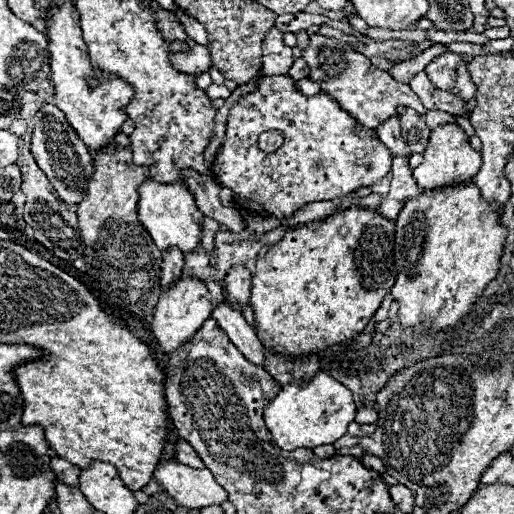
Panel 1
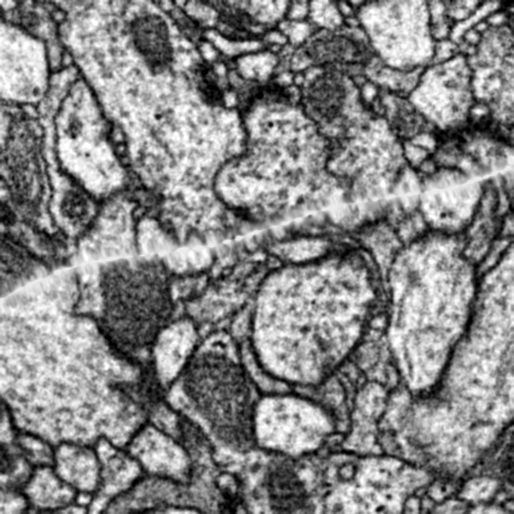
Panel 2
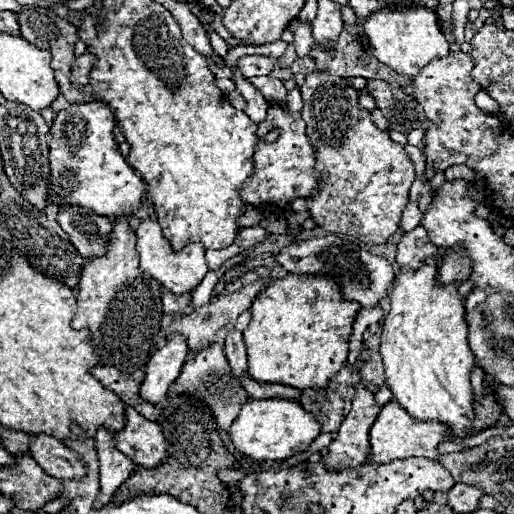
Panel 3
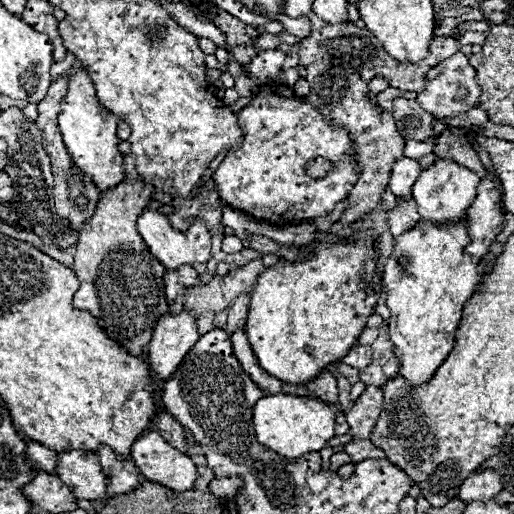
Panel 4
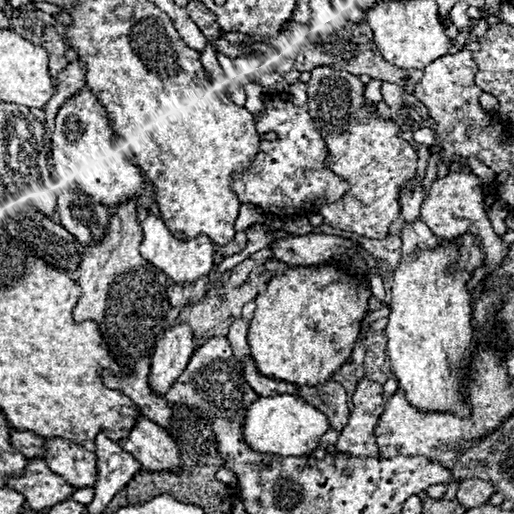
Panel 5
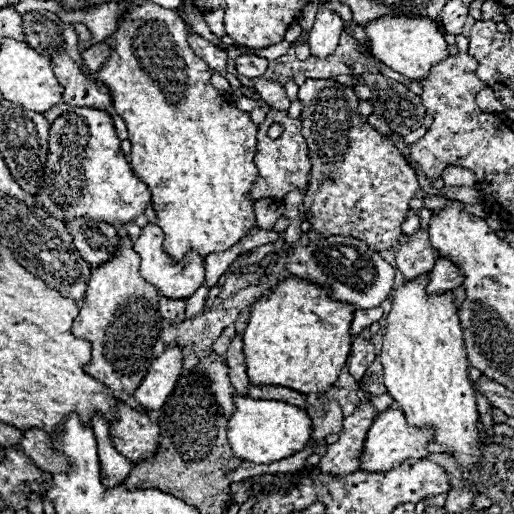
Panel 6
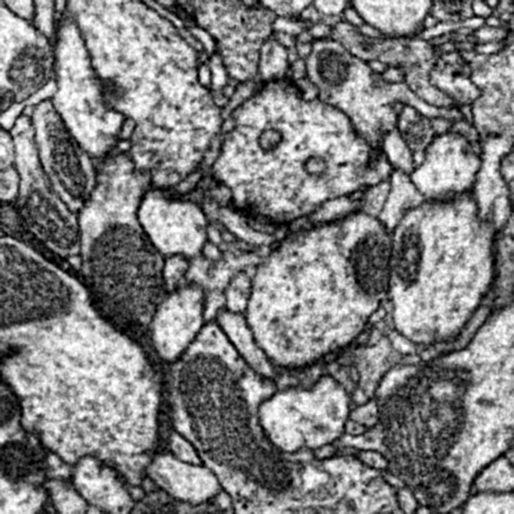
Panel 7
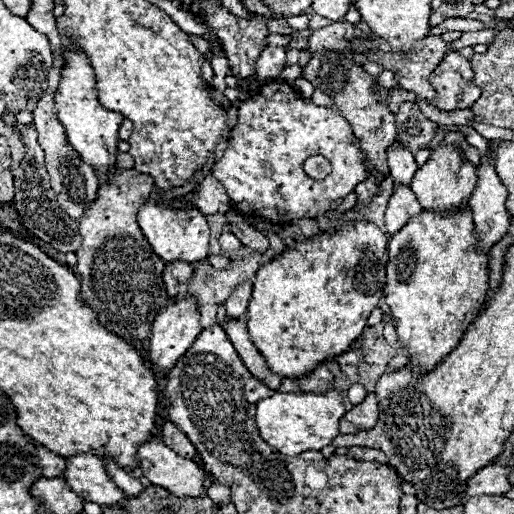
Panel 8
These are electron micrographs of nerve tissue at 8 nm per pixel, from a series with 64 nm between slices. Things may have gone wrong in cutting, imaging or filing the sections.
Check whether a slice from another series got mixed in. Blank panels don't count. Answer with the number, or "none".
none

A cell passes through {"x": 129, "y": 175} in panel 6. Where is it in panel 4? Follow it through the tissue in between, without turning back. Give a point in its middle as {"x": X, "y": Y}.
{"x": 90, "y": 133}

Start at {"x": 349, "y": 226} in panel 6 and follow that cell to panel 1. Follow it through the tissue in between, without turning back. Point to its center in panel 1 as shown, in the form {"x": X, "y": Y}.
{"x": 370, "y": 94}

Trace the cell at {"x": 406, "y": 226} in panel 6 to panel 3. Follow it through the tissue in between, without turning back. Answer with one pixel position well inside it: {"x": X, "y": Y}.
{"x": 412, "y": 217}

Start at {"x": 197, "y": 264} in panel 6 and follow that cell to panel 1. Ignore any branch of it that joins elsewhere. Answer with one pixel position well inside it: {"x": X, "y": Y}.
{"x": 168, "y": 211}

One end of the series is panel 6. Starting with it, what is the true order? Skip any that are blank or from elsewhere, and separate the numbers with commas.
6, 3, 5, 2, 4, 8, 7, 1

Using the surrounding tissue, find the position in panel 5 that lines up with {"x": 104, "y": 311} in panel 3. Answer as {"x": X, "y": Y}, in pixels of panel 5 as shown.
{"x": 108, "y": 309}

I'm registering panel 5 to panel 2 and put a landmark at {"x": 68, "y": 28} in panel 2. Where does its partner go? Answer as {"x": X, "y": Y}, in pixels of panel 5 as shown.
{"x": 68, "y": 29}

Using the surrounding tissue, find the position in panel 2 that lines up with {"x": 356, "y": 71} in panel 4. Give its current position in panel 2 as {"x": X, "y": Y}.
{"x": 352, "y": 72}

